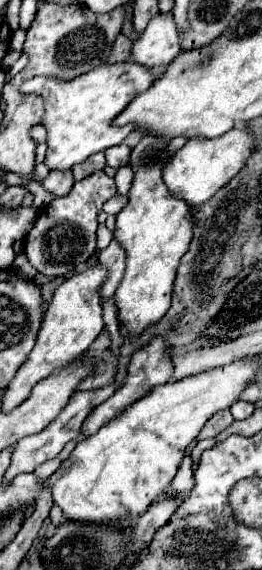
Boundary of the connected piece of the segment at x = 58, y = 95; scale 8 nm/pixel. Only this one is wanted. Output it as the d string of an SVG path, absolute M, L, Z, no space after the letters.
M131 61L115 65L105 63L69 81L43 75L25 81L19 91L23 95L39 95L45 101L45 113L41 117L41 125L47 129L45 165L51 171L71 169L93 153L105 151L111 145L121 145L135 127L113 127L111 123L131 103L131 99L151 87L153 81L155 77L147 67L139 67Z

